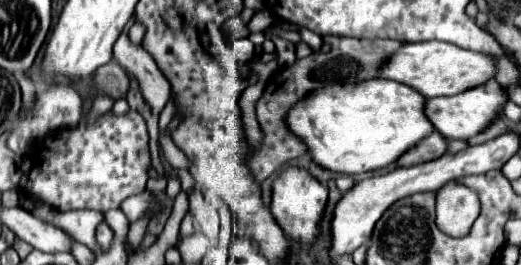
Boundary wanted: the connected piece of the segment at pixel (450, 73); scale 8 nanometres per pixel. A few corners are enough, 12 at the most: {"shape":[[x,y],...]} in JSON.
{"shape":[[448,42],[402,46],[382,78],[426,98],[496,76],[494,54]]}

